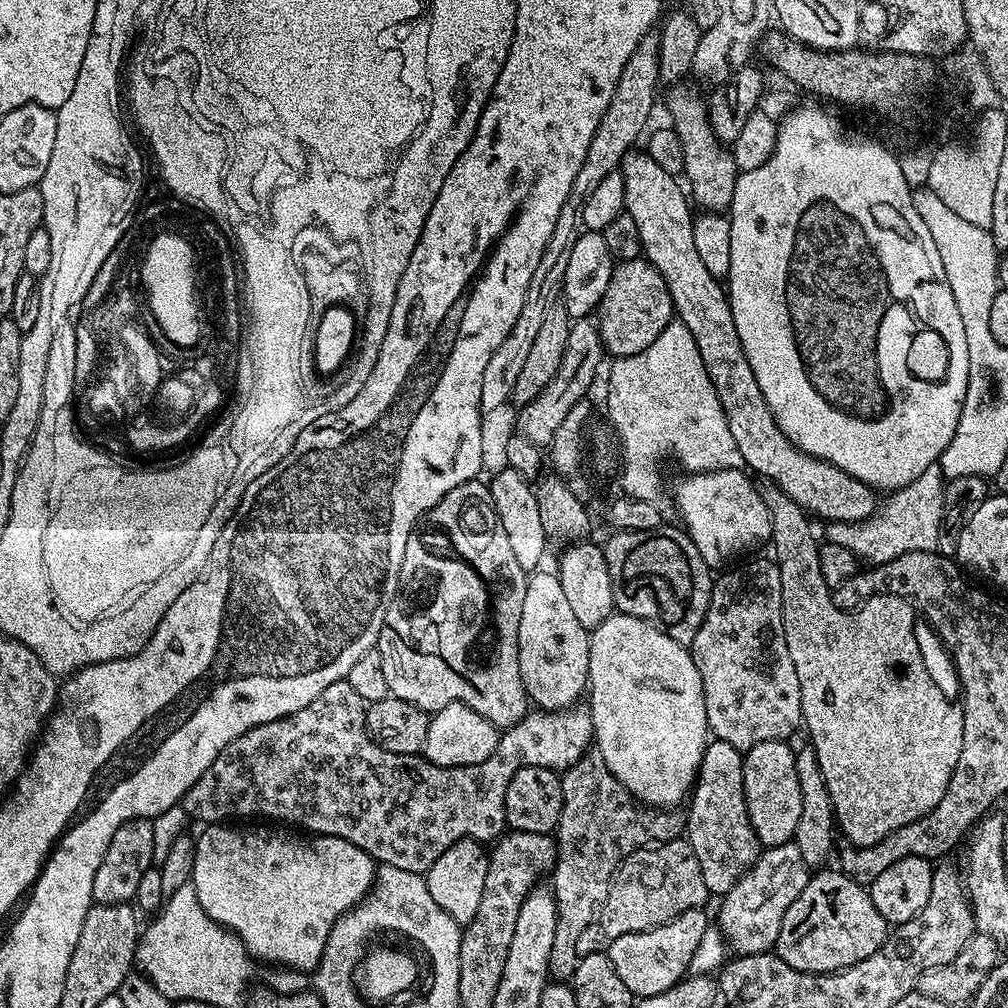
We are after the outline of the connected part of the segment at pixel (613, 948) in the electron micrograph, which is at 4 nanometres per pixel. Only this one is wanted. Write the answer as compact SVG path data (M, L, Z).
M704 908L686 910L686 914L666 922L666 926L614 938L606 951L610 962L614 962L614 970L618 970L618 978L626 982L633 997L657 996L689 975L688 967L694 958L694 950L698 950L698 942L702 942L702 934L706 934L710 926L706 913Z

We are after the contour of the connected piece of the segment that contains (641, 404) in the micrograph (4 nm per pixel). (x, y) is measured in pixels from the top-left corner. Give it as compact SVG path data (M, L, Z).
M673 318L667 326L662 330L662 334L658 334L658 338L649 340L647 346L638 354L630 354L629 356L621 356L611 361L616 367L616 372L610 370L611 387L611 410L612 416L619 424L616 435L619 439L619 447L622 449L622 472L624 477L621 478L620 484L623 495L633 496L639 500L657 499L656 495L660 492L660 476L656 473L656 463L659 462L660 456L673 456L678 463L685 469L688 474L699 474L702 472L721 472L724 468L739 469L744 464L742 454L738 450L738 442L734 442L734 434L730 434L730 426L726 426L726 414L722 410L722 402L718 402L718 394L714 390L714 382L710 382L710 374L706 374L706 370L702 366L702 354L698 354L698 346L694 343L694 334L690 334L690 330L686 330L686 326L679 318Z

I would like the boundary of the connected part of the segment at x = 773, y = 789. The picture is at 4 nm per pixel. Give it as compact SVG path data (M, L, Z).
M787 740L758 742L744 757L744 793L750 827L764 848L773 848L789 843L798 830L798 817L802 814L802 786L798 786L798 770L794 770L796 754L793 745Z

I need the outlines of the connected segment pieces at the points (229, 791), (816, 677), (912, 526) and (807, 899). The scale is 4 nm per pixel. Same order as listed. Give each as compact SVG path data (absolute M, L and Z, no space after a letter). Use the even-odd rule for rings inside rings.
M345 678L326 686L326 690L322 690L322 694L318 694L318 698L314 698L314 702L310 702L310 706L302 706L302 710L289 716L283 716L280 720L254 726L250 730L246 730L246 734L234 738L234 742L227 744L218 754L218 758L214 758L214 762L202 774L202 778L198 778L198 782L194 782L194 786L190 786L190 790L184 795L182 808L185 808L194 819L204 820L203 822L228 822L231 821L231 816L269 816L272 819L269 821L283 822L285 825L295 826L308 834L342 838L361 848L367 856L372 857L377 865L397 868L401 874L406 872L426 874L430 870L430 866L434 866L434 862L438 862L438 858L442 858L442 854L446 854L446 850L450 850L450 846L454 846L454 842L466 839L492 842L505 831L504 795L506 786L510 786L510 778L514 778L514 774L518 774L518 770L523 768L567 770L586 755L594 744L592 714L587 707L580 707L529 711L528 715L522 717L519 723L513 724L499 737L497 748L484 762L478 762L476 765L455 765L452 768L443 768L432 764L423 755L394 754L377 746L368 735L368 724L364 721L366 702L362 698L358 698L358 694L354 694L350 682Z
M764 482L759 485L762 502L766 502L766 510L772 519L770 548L773 548L774 559L782 578L782 618L786 634L786 650L790 650L790 662L794 662L794 674L798 674L800 687L800 714L803 727L808 727L810 747L818 754L818 766L822 770L822 778L826 778L826 790L830 790L830 802L836 815L836 827L853 848L869 848L882 838L886 838L894 830L930 814L938 802L942 802L942 794L946 794L946 786L950 786L950 778L958 766L958 758L962 754L962 734L964 733L964 709L959 703L951 704L946 693L940 689L938 681L932 677L928 664L924 661L924 652L920 649L920 640L916 637L916 620L918 613L907 600L900 596L876 595L865 600L853 611L844 611L835 605L828 583L820 577L818 570L818 539L812 533L813 521L805 512L787 496L777 484Z
M939 463L931 464L914 482L893 491L888 502L867 519L854 523L831 521L825 527L825 539L834 545L845 546L859 559L866 558L876 564L893 560L904 553L935 551L942 506L945 505L945 483L946 477Z
M820 870L809 875L808 884L790 902L782 930L778 930L775 955L805 974L839 972L878 951L890 935L890 925L878 914L869 889L839 870Z

